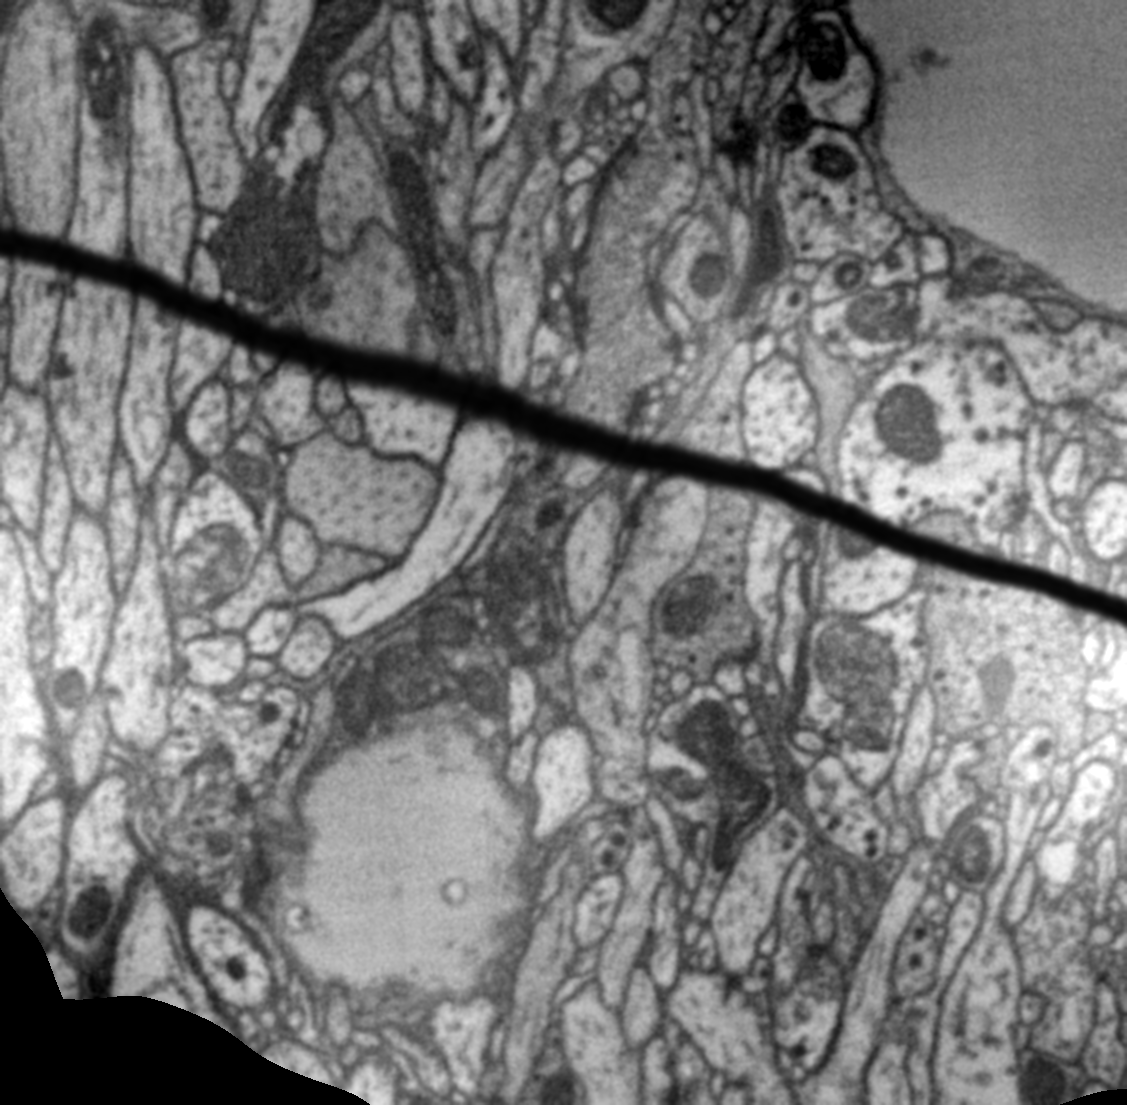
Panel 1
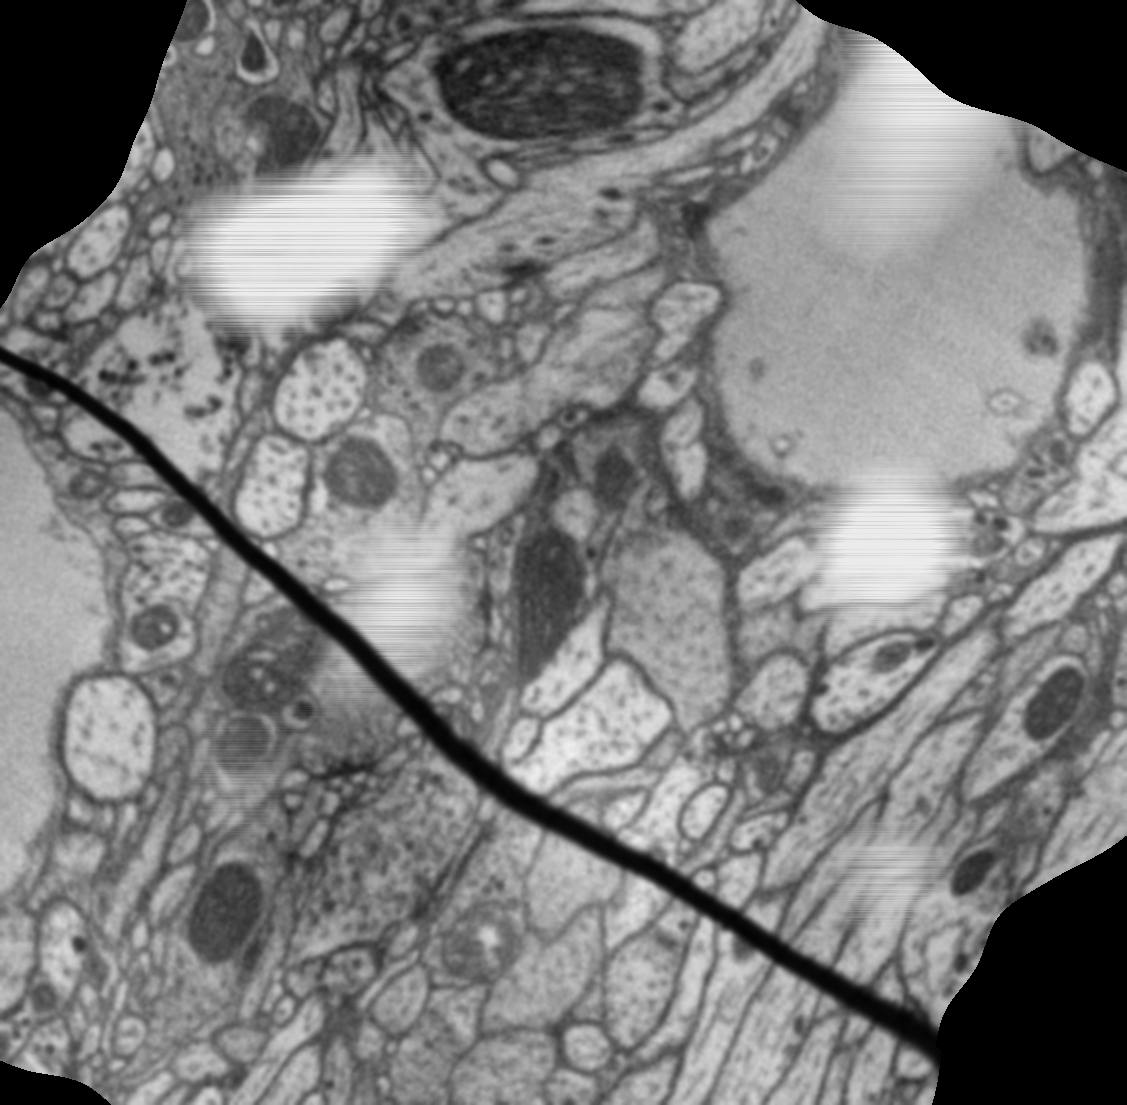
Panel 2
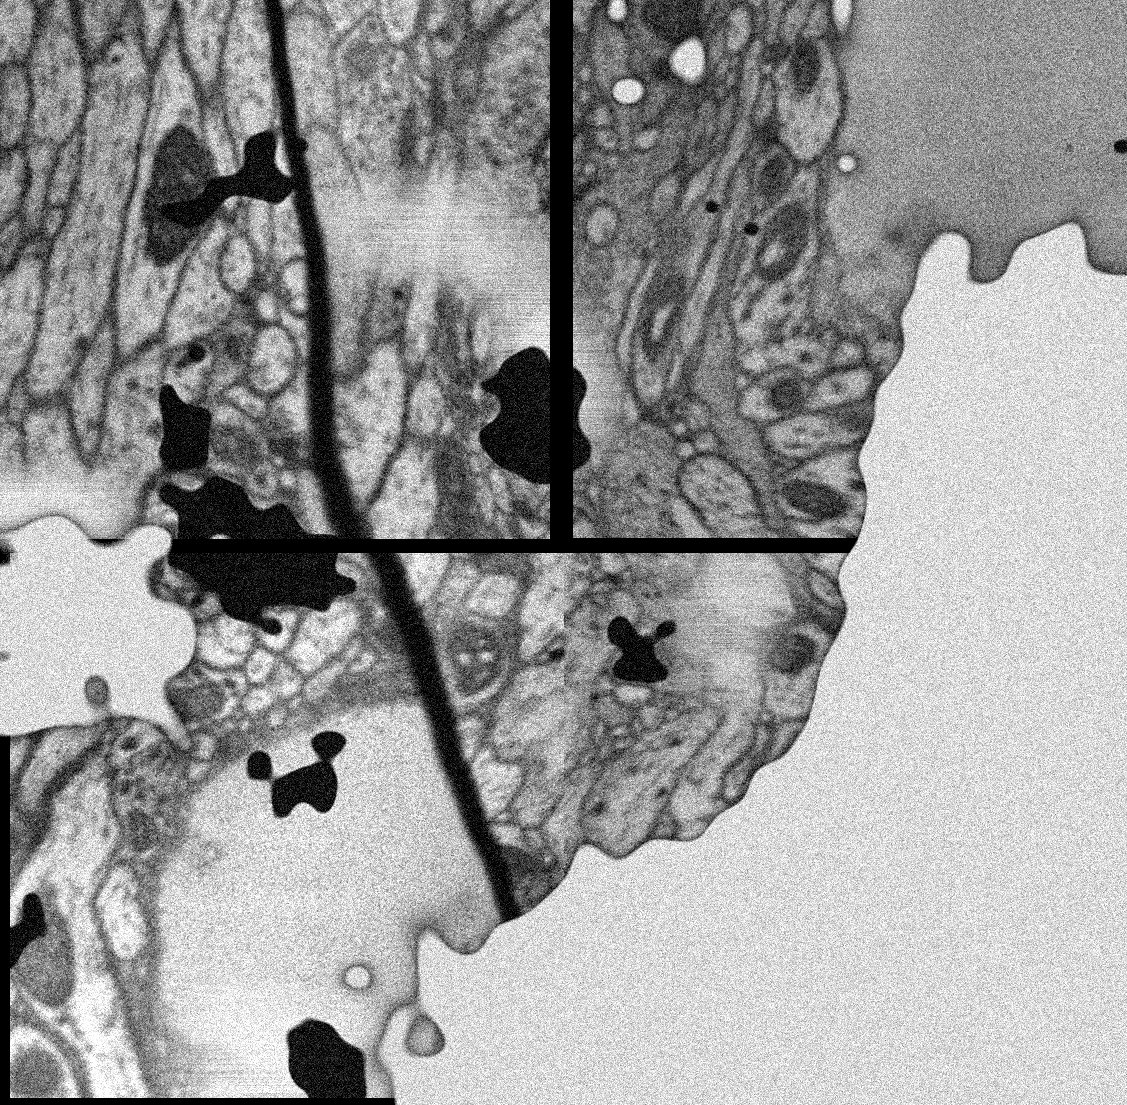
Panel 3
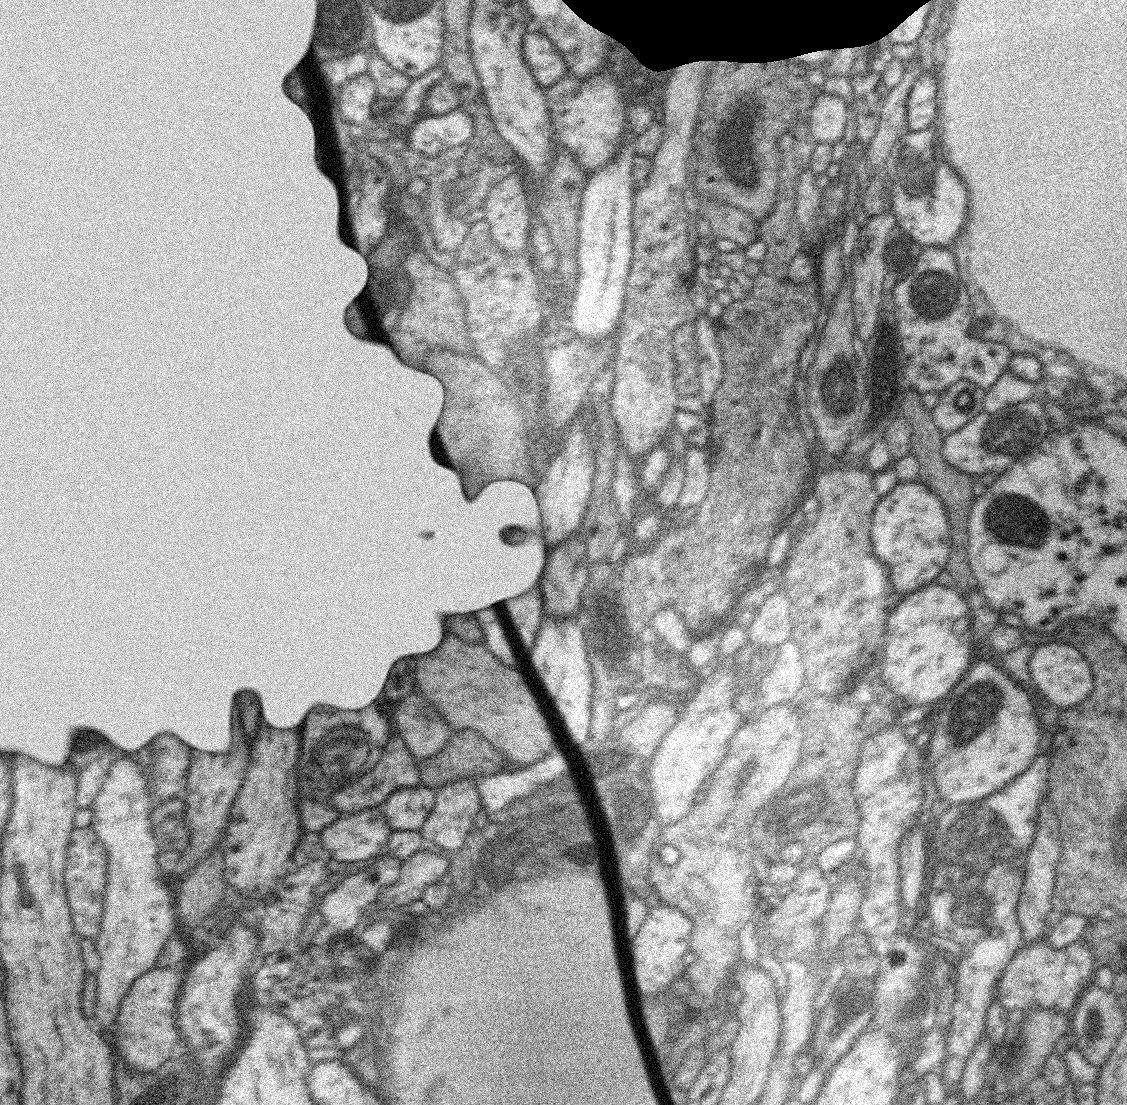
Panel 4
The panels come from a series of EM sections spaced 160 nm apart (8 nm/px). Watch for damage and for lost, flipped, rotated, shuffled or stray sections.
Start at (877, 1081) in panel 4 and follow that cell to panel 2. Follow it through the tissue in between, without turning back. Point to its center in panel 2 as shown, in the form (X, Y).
(734, 19)

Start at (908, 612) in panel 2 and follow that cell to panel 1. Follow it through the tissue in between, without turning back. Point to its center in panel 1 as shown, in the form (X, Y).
(268, 586)

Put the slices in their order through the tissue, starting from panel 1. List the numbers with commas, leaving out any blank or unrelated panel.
1, 4, 3, 2

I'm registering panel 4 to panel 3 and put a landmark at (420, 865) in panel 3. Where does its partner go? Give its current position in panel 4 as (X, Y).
(610, 1005)

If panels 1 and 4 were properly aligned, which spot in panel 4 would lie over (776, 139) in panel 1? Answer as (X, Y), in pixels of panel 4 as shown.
(886, 275)

